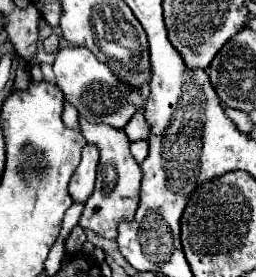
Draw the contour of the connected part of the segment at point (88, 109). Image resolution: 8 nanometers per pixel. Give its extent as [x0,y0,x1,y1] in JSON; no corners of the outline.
[54,47,144,129]

